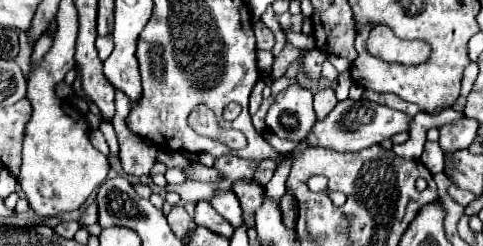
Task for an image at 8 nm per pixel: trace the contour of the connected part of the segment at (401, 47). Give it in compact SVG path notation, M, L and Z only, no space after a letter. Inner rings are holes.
M372 25L367 50L386 61L402 61L402 63L422 63L426 55L430 55L430 47L422 41L402 41L398 39L388 25Z

